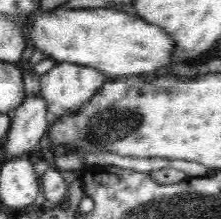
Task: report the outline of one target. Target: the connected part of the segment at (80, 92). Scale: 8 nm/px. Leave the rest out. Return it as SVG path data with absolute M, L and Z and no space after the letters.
M56 63L40 76L40 96L48 105L51 120L72 113L94 95L108 76L89 65Z

